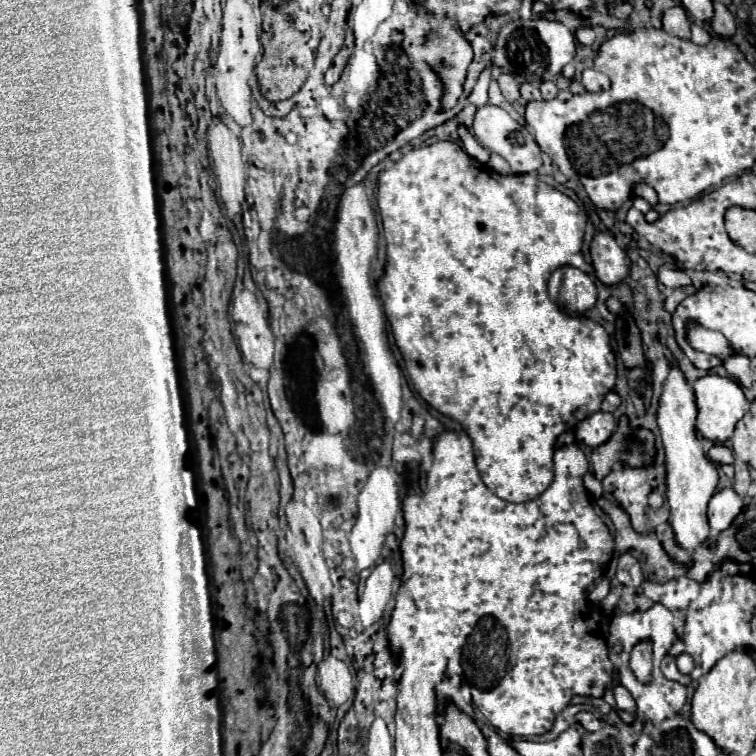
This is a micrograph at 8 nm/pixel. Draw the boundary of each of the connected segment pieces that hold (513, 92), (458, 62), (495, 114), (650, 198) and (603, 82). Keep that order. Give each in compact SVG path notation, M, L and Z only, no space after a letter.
M500 74L500 76L496 78L496 82L498 82L498 86L500 86L500 90L502 90L502 94L504 94L504 98L506 98L508 102L516 102L516 100L520 98L520 94L518 94L518 84L516 84L516 80L514 80L510 74Z
M448 30L446 38L438 38L436 34L430 34L430 38L424 44L426 62L440 72L442 82L446 86L444 108L450 108L456 104L462 92L462 80L466 74L466 66L472 60L470 44L460 34L462 32L458 30Z
M488 104L488 106L478 108L476 116L474 116L472 132L474 132L474 136L476 136L476 140L478 140L480 146L484 146L486 150L490 150L494 154L500 154L512 166L512 172L516 172L516 174L534 172L542 164L542 152L534 144L532 136L506 110L502 110L500 106Z
M636 184L634 186L634 196L644 198L648 202L648 206L656 206L658 204L658 198L656 198L654 190L650 186L646 186L646 184Z
M594 68L584 70L582 76L580 76L580 82L584 84L586 92L600 92L600 90L608 90L610 88L608 78L602 72L596 72Z

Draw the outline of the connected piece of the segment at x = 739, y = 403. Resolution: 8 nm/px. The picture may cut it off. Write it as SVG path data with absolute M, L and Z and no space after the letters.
M706 374L698 380L694 380L690 388L692 388L694 400L696 400L696 410L698 410L696 430L710 442L716 442L716 444L730 442L734 436L734 424L748 410L748 400L746 400L742 388L736 382L722 378L722 376L716 376L716 374Z

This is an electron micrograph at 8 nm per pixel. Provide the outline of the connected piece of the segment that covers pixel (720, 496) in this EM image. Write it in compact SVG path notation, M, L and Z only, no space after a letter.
M732 488L718 490L708 504L708 522L712 530L726 530L742 510L742 498Z

